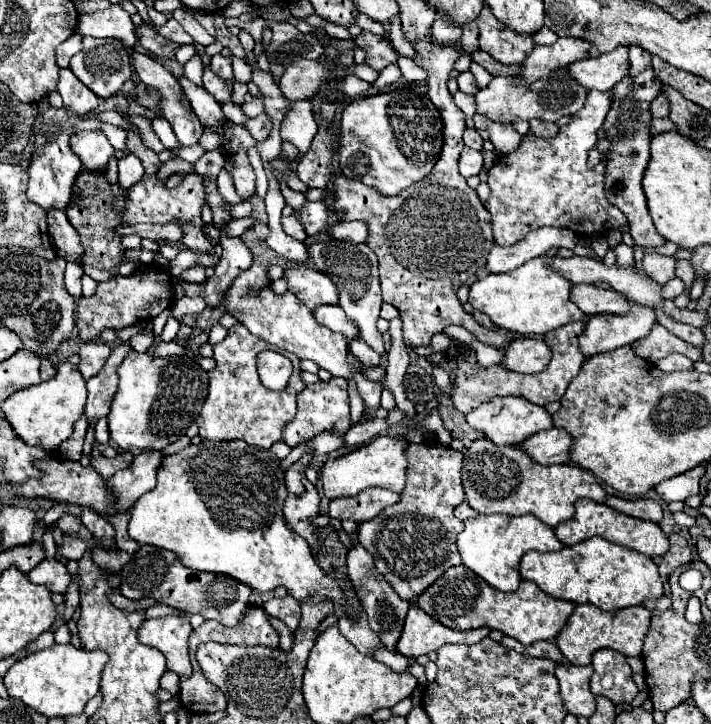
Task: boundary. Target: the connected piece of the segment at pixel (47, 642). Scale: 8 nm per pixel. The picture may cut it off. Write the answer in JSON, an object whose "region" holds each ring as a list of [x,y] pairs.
{"region":[[[50,628],[50,630],[46,630],[40,638],[36,638],[32,644],[28,644],[28,652],[38,652],[38,650],[42,650],[42,648],[50,648],[54,644],[54,630]]]}

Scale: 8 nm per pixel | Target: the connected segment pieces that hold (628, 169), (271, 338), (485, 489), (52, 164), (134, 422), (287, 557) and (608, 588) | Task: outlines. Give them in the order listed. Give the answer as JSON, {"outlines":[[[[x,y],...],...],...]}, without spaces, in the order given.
{"outlines":[[[[630,46],[630,72],[628,78],[618,82],[614,88],[614,102],[612,108],[604,120],[602,130],[606,132],[606,138],[610,140],[610,150],[606,154],[606,196],[610,204],[620,208],[630,226],[630,234],[634,238],[636,246],[644,248],[660,248],[666,244],[664,236],[658,236],[652,218],[648,214],[644,190],[642,190],[642,176],[648,166],[650,158],[650,104],[658,94],[662,92],[662,82],[658,76],[654,76],[652,64],[650,64],[650,52],[638,46]]],[[[254,258],[252,266],[248,270],[244,270],[240,276],[234,278],[234,282],[228,286],[228,290],[222,294],[222,300],[226,302],[226,312],[232,314],[242,326],[246,326],[252,334],[256,334],[258,338],[288,350],[292,354],[296,354],[300,360],[308,358],[312,362],[316,362],[320,368],[328,370],[334,376],[340,378],[352,378],[356,382],[358,394],[364,400],[364,406],[368,410],[376,410],[380,408],[380,394],[382,394],[382,380],[380,382],[372,382],[364,376],[364,372],[360,368],[354,368],[348,362],[348,340],[342,334],[334,334],[328,328],[322,328],[316,324],[312,310],[308,310],[298,296],[294,296],[290,290],[284,294],[276,294],[270,288],[270,280],[268,280],[268,264],[262,262],[260,258]]],[[[478,438],[464,450],[462,486],[468,504],[480,514],[534,514],[550,528],[556,528],[573,517],[574,502],[578,498],[592,498],[596,502],[606,500],[606,492],[590,470],[568,464],[542,466],[530,460],[522,448],[496,446],[488,438]]],[[[50,106],[48,112],[42,112],[36,116],[34,120],[34,150],[32,150],[32,160],[30,160],[30,168],[28,168],[28,198],[32,202],[36,202],[38,206],[42,206],[44,210],[48,208],[66,208],[72,196],[72,186],[74,186],[74,178],[82,168],[82,162],[78,160],[78,156],[74,156],[72,148],[70,148],[70,136],[76,132],[76,126],[84,120],[84,118],[94,118],[98,122],[108,122],[114,126],[122,126],[126,128],[126,120],[122,120],[122,116],[114,110],[106,110],[100,114],[90,114],[90,116],[70,116],[66,112],[66,108],[54,108]]],[[[130,350],[130,356],[122,360],[118,366],[118,390],[112,400],[112,408],[108,414],[110,438],[122,450],[142,452],[144,448],[164,448],[172,444],[180,434],[186,434],[188,426],[198,418],[202,404],[208,396],[208,372],[204,372],[192,358],[188,356],[152,356],[148,352]]],[[[204,440],[200,444],[190,444],[182,452],[170,454],[162,460],[156,488],[140,496],[130,510],[132,518],[128,524],[128,534],[140,544],[152,544],[176,552],[182,564],[192,570],[228,574],[248,584],[256,592],[268,592],[272,588],[286,586],[298,602],[310,598],[328,598],[332,602],[344,604],[344,596],[338,584],[316,564],[306,538],[288,528],[282,516],[284,502],[284,472],[280,468],[280,460],[272,454],[272,450],[254,448],[242,440]]],[[[600,536],[558,552],[526,552],[520,562],[520,576],[538,584],[538,588],[560,600],[574,604],[594,604],[600,610],[620,610],[642,604],[646,598],[660,598],[664,592],[658,566],[646,554],[612,544]]]]}

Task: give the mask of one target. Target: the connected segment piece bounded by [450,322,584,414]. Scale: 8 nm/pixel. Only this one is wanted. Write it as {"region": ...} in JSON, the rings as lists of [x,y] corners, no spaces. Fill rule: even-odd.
{"region":[[[572,322],[572,324],[560,326],[558,330],[548,332],[544,336],[544,340],[552,348],[552,360],[538,374],[510,372],[508,368],[502,368],[502,364],[478,370],[474,350],[464,346],[460,350],[460,354],[458,354],[458,358],[456,358],[458,372],[456,372],[456,378],[454,378],[454,392],[450,396],[456,410],[460,410],[462,414],[468,414],[474,408],[478,408],[482,402],[492,400],[494,396],[524,396],[526,400],[530,400],[530,402],[534,402],[538,406],[546,406],[546,404],[550,404],[554,400],[560,400],[564,396],[570,380],[580,372],[582,362],[584,362],[584,358],[580,354],[580,348],[578,348],[578,336],[580,336],[582,330],[584,330],[584,322]]]}

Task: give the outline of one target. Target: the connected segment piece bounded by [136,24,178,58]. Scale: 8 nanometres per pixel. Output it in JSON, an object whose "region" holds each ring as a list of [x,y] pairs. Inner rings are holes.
{"region":[[[142,24],[140,28],[136,28],[136,36],[140,38],[140,44],[142,44],[148,52],[152,52],[152,54],[156,54],[156,56],[172,58],[172,56],[174,56],[174,50],[178,48],[178,44],[174,44],[174,42],[162,38],[162,36],[158,36],[158,34],[156,34],[152,28],[148,28],[146,24]]]}

